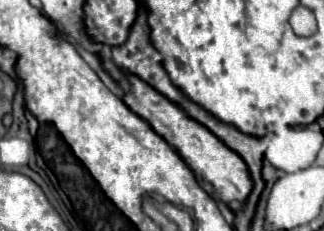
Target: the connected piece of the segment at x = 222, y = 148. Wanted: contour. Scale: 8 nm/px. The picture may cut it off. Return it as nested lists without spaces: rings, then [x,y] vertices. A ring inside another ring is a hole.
[[[125,74],[125,78],[129,84],[129,90],[123,94],[125,104],[137,116],[147,120],[151,124],[151,128],[179,152],[179,156],[189,164],[189,168],[195,172],[195,176],[199,180],[207,182],[213,188],[211,196],[225,204],[231,204],[231,202],[243,204],[247,200],[249,192],[253,190],[253,178],[249,176],[249,168],[247,168],[245,160],[239,154],[235,154],[233,150],[229,150],[211,130],[207,130],[203,124],[193,120],[181,106],[177,106],[175,102],[171,102],[169,98],[159,94],[147,82],[143,82],[141,78],[137,78],[133,74]]]

